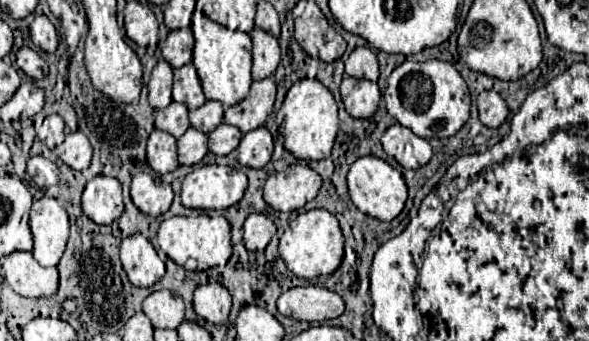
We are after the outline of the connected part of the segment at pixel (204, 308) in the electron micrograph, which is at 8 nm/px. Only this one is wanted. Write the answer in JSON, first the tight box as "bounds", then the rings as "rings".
{"bounds":[194,281,232,325],"rings":[[[212,281],[212,283],[204,283],[204,285],[196,287],[194,311],[204,321],[216,323],[216,325],[226,323],[230,307],[232,307],[232,295],[224,285]]]}

